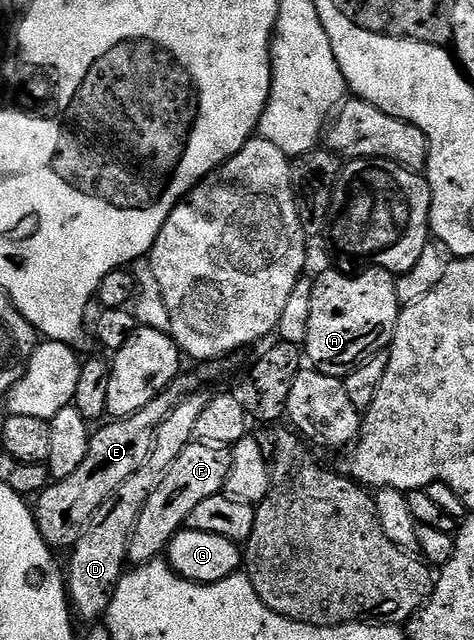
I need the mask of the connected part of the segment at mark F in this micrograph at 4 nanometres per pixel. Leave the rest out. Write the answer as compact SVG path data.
M195 441L188 443L186 449L178 453L178 461L174 461L174 465L166 469L162 485L148 494L148 500L142 505L142 513L138 513L138 521L128 542L127 562L139 565L161 558L167 552L169 541L187 524L190 513L194 513L194 509L198 509L202 501L225 490L229 466L229 456L221 448Z

